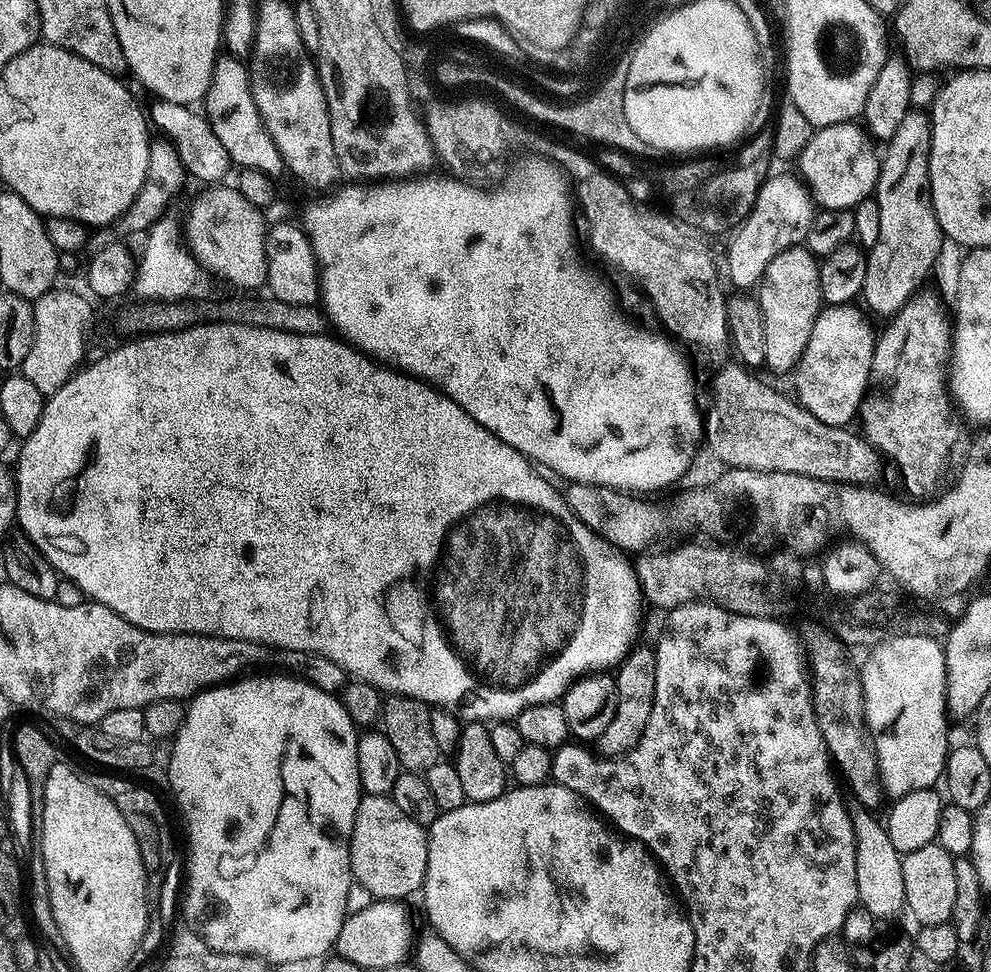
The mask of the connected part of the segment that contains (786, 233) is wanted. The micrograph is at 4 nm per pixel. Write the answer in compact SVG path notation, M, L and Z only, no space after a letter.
M769 175L758 190L758 198L750 214L735 229L736 237L728 244L729 278L736 284L759 285L774 254L807 241L808 233L814 228L812 208L814 209L814 197L799 175Z

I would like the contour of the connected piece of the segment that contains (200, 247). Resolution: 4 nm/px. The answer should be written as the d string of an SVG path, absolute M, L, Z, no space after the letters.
M208 186L192 200L184 216L182 240L201 269L213 272L236 290L263 289L268 282L265 213L255 208L235 186Z

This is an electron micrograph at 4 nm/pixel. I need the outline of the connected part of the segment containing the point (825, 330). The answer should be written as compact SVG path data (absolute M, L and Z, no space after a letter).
M836 302L831 306L821 307L818 318L814 322L814 330L810 330L810 342L806 342L806 350L802 354L796 376L795 399L798 404L809 411L818 422L826 426L843 428L861 411L860 403L864 400L864 391L868 388L868 375L872 372L872 355L876 352L878 336L872 333L868 320L855 308L852 302Z

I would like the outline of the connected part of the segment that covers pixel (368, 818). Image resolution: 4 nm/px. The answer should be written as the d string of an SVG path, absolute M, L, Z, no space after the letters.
M361 795L352 823L352 836L348 839L348 853L353 881L366 886L377 900L401 901L424 887L428 861L425 825L414 822L414 818L406 818L406 814L394 806L391 795Z

